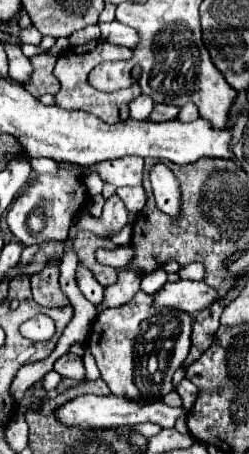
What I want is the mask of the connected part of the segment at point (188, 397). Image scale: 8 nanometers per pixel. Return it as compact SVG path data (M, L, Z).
M184 378L184 380L178 384L178 394L182 396L182 402L184 402L186 412L190 412L190 408L194 406L194 402L196 402L196 398L198 398L198 386L194 386L188 378Z

